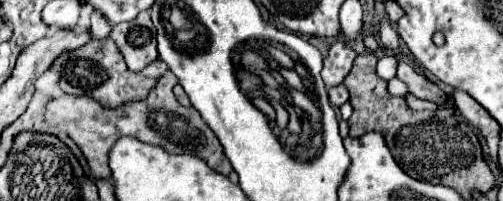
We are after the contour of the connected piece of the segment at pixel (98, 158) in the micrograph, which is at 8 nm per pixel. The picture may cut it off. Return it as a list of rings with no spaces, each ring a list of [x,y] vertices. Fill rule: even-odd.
[[[172,72],[164,74],[164,78],[150,90],[150,96],[146,100],[128,102],[114,110],[104,108],[102,104],[98,104],[96,100],[92,100],[88,96],[64,94],[48,104],[46,120],[48,120],[48,124],[58,124],[58,120],[66,120],[68,136],[84,152],[94,178],[110,180],[112,170],[108,166],[108,152],[114,146],[114,142],[122,136],[132,136],[132,138],[140,138],[142,142],[148,142],[148,144],[158,144],[168,154],[194,154],[194,156],[202,158],[212,170],[220,172],[222,176],[228,176],[232,172],[232,166],[230,166],[228,158],[224,156],[216,134],[202,120],[202,116],[198,114],[196,108],[184,108],[176,100],[176,96],[172,94],[170,80],[174,80]]]

